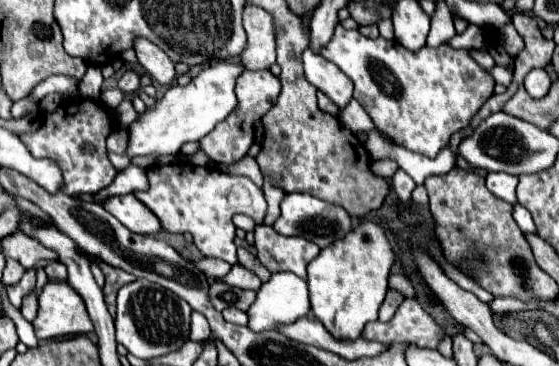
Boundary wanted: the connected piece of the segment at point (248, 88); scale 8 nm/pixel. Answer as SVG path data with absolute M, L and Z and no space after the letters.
M244 70L244 74L238 78L236 84L236 96L238 96L238 108L234 116L218 124L218 128L214 128L210 136L204 136L200 140L200 148L218 164L234 164L244 158L244 154L254 142L254 120L260 120L276 104L280 96L280 80L270 70L260 70L260 72Z

